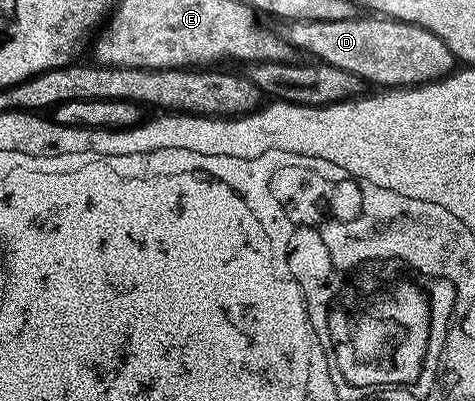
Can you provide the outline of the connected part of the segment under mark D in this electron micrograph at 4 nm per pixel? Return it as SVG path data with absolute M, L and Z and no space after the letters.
M355 16L346 20L316 20L315 22L290 22L284 37L295 51L304 53L318 62L332 64L332 68L344 68L344 72L356 72L363 83L375 82L378 88L405 88L422 86L426 82L438 82L447 74L453 74L456 60L448 52L448 44L440 40L428 28L400 22L385 16Z

